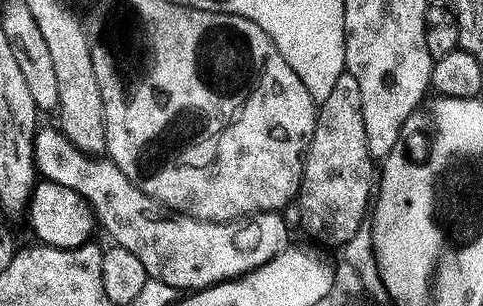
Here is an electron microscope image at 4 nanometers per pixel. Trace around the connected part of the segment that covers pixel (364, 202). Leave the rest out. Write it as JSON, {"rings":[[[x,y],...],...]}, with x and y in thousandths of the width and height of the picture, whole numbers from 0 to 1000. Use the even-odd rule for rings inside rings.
{"rings":[[[716,239],[700,252],[700,278],[689,291],[685,314],[658,350],[654,435],[646,497],[638,513],[629,621],[617,654],[619,673],[629,673],[631,748],[656,781],[648,781],[656,797],[679,814],[712,814],[745,755],[756,752],[781,624],[783,533],[772,520],[766,474],[758,461],[758,382],[749,382],[749,291],[741,281],[741,265],[733,265],[733,252]]]}

